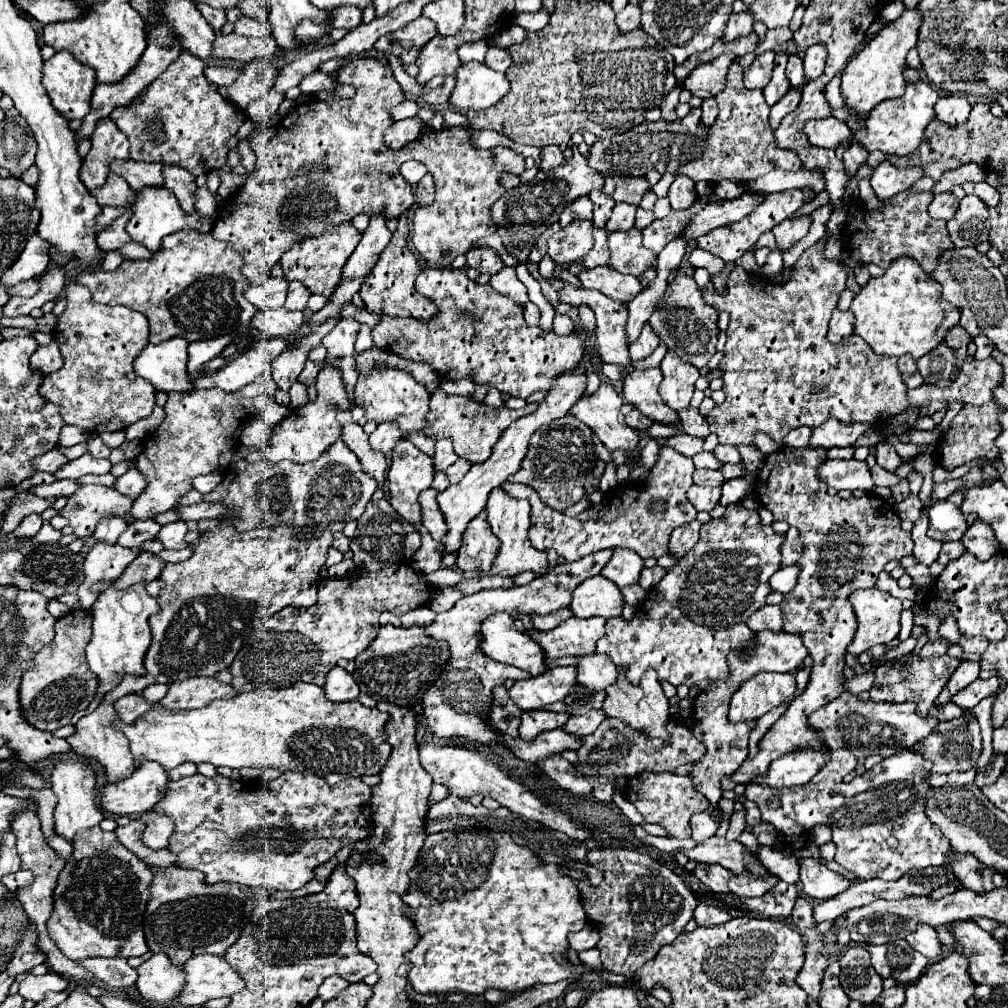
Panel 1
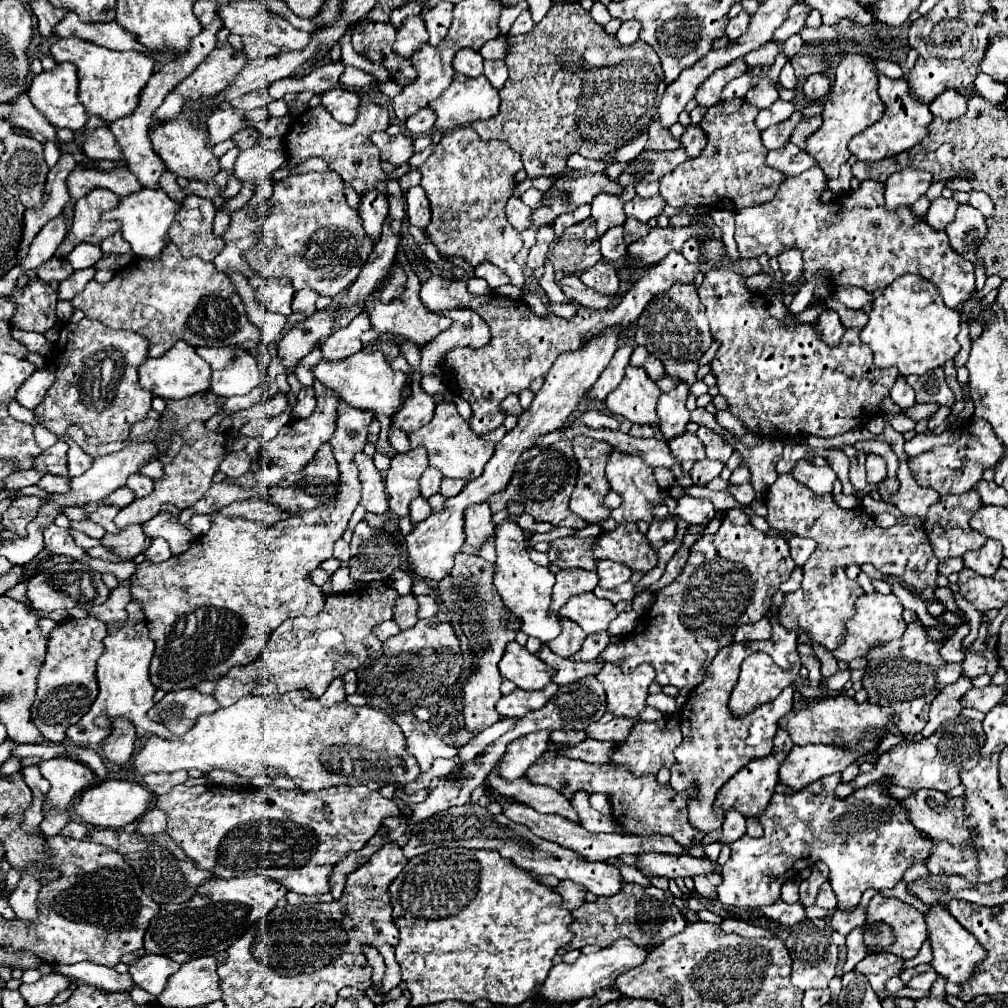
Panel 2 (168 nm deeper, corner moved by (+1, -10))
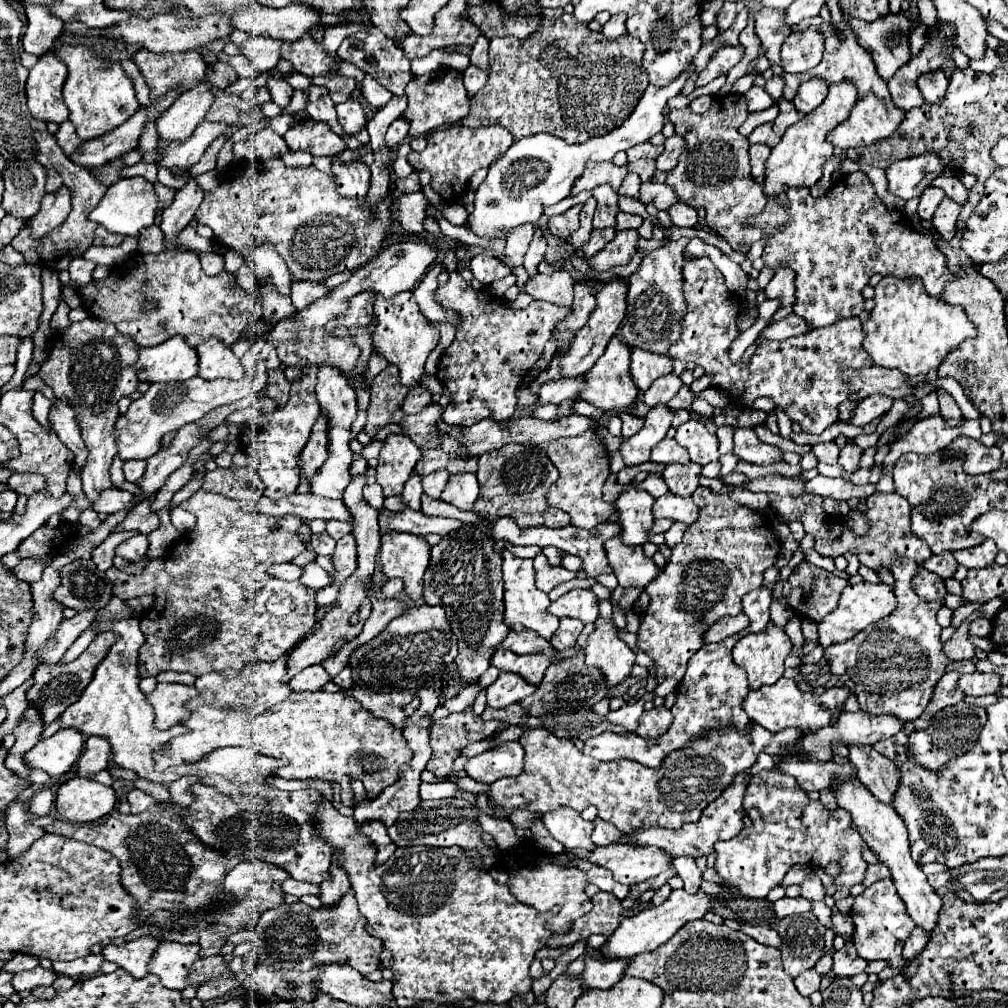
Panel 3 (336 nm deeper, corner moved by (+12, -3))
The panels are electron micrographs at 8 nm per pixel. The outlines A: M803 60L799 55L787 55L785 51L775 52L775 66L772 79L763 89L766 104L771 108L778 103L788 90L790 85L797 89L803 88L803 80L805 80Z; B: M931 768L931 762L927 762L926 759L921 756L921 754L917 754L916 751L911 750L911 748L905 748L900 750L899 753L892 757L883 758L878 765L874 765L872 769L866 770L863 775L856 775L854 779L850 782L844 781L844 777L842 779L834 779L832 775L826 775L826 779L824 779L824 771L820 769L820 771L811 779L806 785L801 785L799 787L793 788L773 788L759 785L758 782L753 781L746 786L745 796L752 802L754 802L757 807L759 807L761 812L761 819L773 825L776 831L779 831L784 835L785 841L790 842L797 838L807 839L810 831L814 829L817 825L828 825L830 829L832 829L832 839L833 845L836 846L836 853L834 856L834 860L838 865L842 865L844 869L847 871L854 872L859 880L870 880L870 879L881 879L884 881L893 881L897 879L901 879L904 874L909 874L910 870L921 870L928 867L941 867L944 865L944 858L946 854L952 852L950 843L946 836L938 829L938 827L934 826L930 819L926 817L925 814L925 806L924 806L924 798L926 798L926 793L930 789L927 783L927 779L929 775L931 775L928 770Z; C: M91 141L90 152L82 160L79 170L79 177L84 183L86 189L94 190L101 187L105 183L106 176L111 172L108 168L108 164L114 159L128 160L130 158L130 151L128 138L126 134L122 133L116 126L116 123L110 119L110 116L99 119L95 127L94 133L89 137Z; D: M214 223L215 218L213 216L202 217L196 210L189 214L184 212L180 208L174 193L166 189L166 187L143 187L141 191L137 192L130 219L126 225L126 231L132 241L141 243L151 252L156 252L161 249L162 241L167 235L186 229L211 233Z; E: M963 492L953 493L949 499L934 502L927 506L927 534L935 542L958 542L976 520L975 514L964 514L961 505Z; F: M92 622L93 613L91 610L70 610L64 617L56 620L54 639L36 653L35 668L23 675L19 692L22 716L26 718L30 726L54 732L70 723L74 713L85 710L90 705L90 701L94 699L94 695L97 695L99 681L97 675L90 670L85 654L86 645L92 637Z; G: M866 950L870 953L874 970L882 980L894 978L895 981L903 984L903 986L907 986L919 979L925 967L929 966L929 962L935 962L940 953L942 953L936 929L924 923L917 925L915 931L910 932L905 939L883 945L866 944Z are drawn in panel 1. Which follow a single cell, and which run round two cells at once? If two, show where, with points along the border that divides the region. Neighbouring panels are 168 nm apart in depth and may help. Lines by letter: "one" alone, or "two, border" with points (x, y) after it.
A: two, border (789, 56), (786, 59), (784, 72), (791, 84)
B: one
C: one
D: one
E: one
F: one
G: two, border (905, 939), (917, 951), (929, 961)

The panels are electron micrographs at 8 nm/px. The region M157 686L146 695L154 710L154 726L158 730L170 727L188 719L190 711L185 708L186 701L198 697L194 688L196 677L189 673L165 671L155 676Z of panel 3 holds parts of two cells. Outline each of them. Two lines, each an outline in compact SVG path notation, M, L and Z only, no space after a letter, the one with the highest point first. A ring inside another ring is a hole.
M175 671L160 672L160 674L155 677L157 683L179 683L193 685L196 680L196 677L192 676L192 674Z
M157 683L156 689L146 695L154 710L155 728L168 730L188 719L190 711L185 708L186 701L195 697L198 697L198 692L194 685Z

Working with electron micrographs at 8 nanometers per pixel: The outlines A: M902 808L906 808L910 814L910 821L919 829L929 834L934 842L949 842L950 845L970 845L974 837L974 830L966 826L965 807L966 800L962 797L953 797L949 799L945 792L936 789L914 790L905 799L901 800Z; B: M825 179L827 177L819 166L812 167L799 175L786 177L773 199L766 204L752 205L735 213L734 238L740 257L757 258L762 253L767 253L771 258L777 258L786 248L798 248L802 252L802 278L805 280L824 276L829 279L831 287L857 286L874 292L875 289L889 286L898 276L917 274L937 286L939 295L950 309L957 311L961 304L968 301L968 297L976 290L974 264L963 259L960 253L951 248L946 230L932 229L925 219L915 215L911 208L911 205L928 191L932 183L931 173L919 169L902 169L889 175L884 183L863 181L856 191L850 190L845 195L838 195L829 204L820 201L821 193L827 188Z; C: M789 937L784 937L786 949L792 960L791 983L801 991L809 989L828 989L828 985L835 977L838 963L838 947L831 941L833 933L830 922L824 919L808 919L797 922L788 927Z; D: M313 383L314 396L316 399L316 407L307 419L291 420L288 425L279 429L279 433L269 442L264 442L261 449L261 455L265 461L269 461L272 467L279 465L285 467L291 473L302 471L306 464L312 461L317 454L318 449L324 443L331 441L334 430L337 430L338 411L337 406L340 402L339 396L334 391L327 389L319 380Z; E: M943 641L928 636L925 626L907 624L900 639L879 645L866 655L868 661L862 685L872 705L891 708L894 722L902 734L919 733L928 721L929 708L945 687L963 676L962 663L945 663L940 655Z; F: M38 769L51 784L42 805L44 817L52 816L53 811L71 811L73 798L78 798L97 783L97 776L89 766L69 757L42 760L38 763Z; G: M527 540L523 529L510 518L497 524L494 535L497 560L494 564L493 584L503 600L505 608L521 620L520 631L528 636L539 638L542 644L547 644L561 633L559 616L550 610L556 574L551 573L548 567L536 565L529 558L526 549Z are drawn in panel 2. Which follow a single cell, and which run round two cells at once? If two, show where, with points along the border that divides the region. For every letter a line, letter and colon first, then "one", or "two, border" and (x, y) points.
A: one
B: two, border (884, 183), (883, 202), (886, 209), (893, 211), (904, 205), (910, 206)
C: one
D: one
E: one
F: one
G: one

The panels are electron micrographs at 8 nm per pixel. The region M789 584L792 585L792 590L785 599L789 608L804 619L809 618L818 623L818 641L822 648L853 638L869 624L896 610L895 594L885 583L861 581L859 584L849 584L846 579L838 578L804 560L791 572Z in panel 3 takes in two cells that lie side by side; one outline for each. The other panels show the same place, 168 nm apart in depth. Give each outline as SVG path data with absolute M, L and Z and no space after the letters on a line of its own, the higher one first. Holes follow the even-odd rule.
M803 560L791 572L789 584L792 590L785 600L795 614L820 623L838 606L842 589L848 583L846 579Z
M861 581L855 584L849 584L842 589L840 599L838 599L838 606L832 610L830 614L822 618L818 623L818 641L822 648L834 645L835 642L846 641L853 638L864 630L869 624L877 622L885 616L892 614L896 610L897 599L892 588L885 583L877 581L871 583L870 581Z

